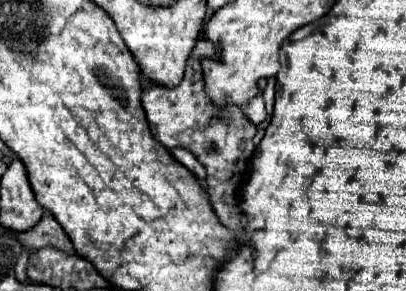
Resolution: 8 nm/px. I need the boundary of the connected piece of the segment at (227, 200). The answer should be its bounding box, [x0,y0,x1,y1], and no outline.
[142,40,256,236]

